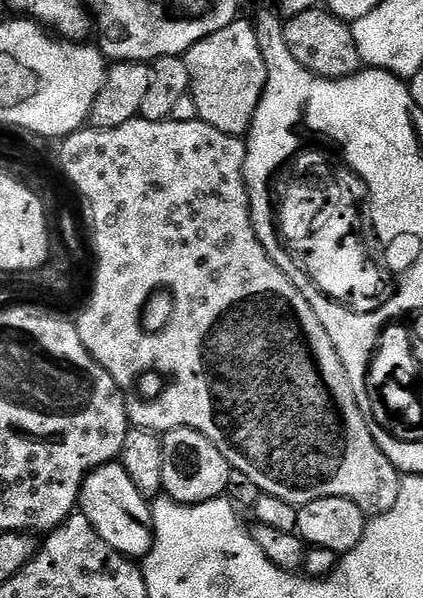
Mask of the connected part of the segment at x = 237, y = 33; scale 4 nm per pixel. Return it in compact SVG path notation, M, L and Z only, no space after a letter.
M249 19L233 20L224 30L216 30L208 38L196 42L184 54L188 74L190 75L189 99L194 100L197 119L203 120L208 126L216 126L216 130L224 130L224 134L245 137L249 133L256 110L260 106L260 98L266 85L266 67L264 54L260 54L258 32Z

